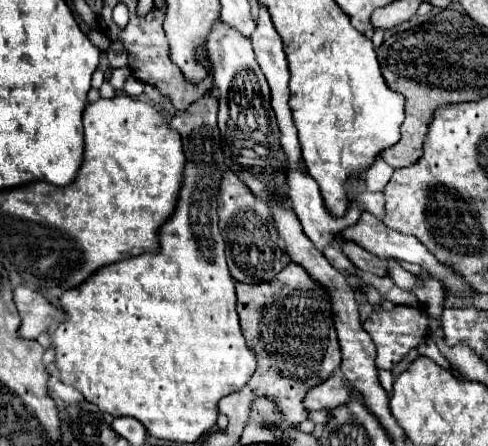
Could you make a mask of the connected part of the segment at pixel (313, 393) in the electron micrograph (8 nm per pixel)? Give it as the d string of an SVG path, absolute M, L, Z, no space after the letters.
M329 377L321 385L313 387L305 397L305 407L313 409L337 409L351 401L351 389L343 377Z

